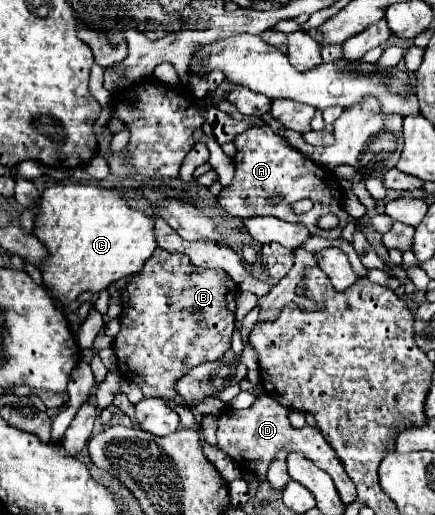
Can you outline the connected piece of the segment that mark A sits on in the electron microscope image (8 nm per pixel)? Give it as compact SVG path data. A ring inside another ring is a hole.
M255 126L235 136L233 140L237 154L235 154L235 178L231 186L223 188L219 194L219 204L225 208L229 216L239 218L253 218L253 216L277 216L287 222L301 222L309 228L311 236L325 236L325 238L339 238L341 230L349 220L353 220L343 210L343 188L339 186L333 172L323 170L313 160L305 158L299 150L285 144L285 138L273 132L271 126ZM271 194L281 194L285 200L279 206L267 202ZM301 198L313 200L313 210L307 214L295 214L293 202ZM325 214L339 216L339 226L333 230L321 230L317 226L319 218Z

